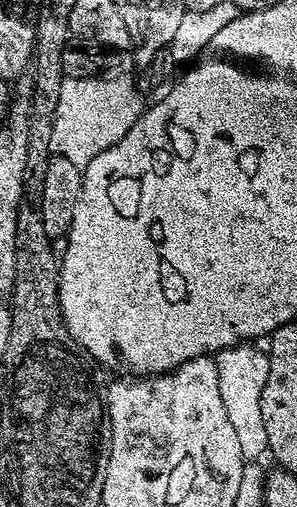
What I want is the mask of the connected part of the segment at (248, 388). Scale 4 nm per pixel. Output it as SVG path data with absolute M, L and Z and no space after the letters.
M239 345L217 352L216 362L220 373L220 397L228 412L228 421L232 421L232 429L236 429L243 460L261 460L261 455L265 456L270 449L268 433L264 429L264 417L260 417L260 393L264 393L264 385L270 376L269 354L253 345Z

